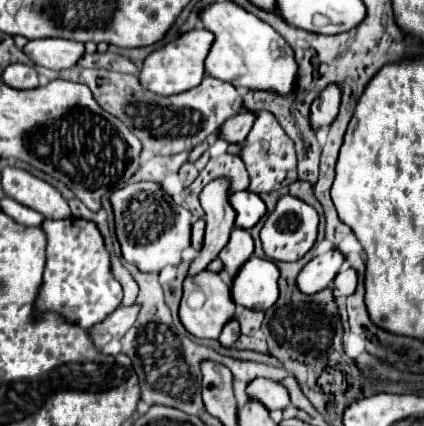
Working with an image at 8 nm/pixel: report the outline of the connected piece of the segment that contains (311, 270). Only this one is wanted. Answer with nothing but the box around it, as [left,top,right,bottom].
[297,247,345,295]

